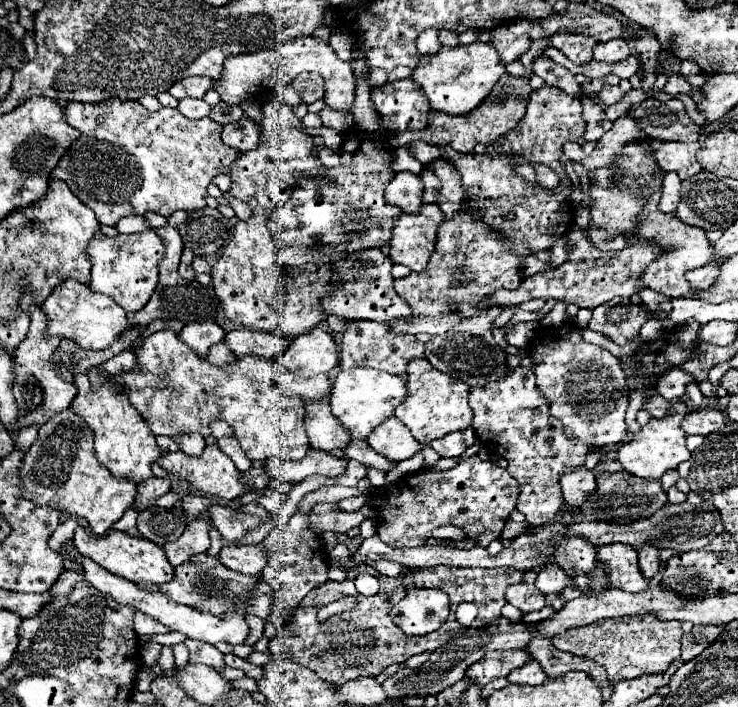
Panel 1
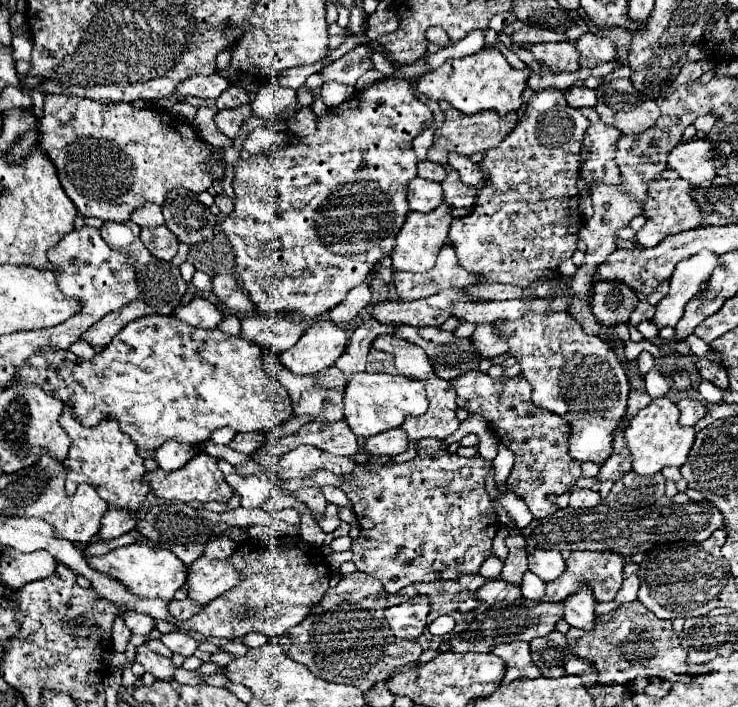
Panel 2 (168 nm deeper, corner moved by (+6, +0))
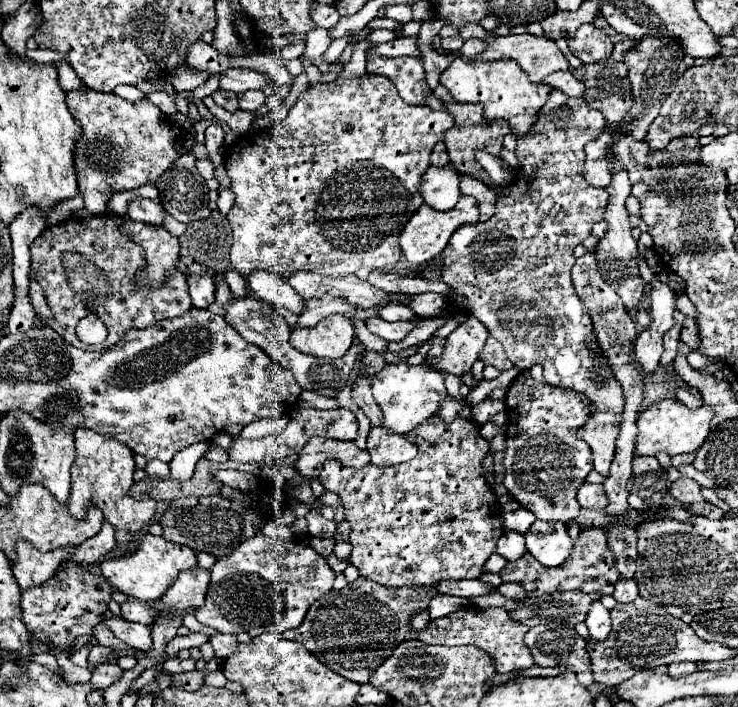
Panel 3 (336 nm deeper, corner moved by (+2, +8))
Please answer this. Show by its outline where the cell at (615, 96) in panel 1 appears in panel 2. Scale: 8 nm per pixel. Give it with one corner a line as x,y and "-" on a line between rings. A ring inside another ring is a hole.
570,86
564,90
564,98
572,108
584,108
584,106
596,106
596,92
586,86

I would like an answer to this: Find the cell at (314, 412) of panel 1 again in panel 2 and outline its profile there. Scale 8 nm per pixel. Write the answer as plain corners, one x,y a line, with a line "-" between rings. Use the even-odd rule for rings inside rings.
262,348
262,360
266,364
266,370
270,376
274,376
276,380
280,380
292,400
292,408
296,416
302,414
310,414
314,416
316,422
338,422
344,420
344,388
346,388
346,380
344,374
332,366
332,368
324,368
324,372
316,372
316,374
308,374
308,376
298,376
294,372
290,372
288,368
284,368
284,364
280,364
280,356
278,352
268,352
268,348

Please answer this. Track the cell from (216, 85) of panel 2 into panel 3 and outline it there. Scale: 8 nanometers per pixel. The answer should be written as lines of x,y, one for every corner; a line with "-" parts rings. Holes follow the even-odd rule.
228,68
220,74
220,88
242,94
246,90
262,90
272,86
272,80
266,74
246,70
246,68

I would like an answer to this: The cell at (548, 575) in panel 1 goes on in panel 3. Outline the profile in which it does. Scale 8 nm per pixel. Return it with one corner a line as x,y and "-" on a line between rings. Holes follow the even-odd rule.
536,520
526,532
526,548
540,564
560,566
570,556
572,540
564,522

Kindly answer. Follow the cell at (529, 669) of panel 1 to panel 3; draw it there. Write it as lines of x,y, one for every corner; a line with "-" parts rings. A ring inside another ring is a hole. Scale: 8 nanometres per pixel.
466,608
454,614
448,614
444,618
436,618
430,622
428,630
420,632
418,638
424,644
432,644
432,646
460,646
460,644
472,644
478,646
482,650
486,650
494,660
496,660
496,670
498,674
508,674
508,672
516,672
516,670
526,670
534,666
534,658
528,650
528,646
524,644
524,634
528,632
528,626
522,626
518,622
514,622
506,610
502,608

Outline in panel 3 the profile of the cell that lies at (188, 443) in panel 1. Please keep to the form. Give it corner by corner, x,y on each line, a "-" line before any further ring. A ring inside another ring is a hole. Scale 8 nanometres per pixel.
150,460
146,464
146,474
156,476
156,478
170,478
170,464
162,460

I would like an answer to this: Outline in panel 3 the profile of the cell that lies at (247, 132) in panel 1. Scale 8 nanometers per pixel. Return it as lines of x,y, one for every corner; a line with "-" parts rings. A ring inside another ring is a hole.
248,90
244,94
238,96
238,104
240,104
240,110
250,110
250,112
256,112
262,104
264,104
264,92
262,90

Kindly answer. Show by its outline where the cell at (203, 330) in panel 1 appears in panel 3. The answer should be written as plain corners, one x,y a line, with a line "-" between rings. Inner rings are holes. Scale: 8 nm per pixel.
188,276
188,292
194,308
208,308
214,302
216,286
208,276

